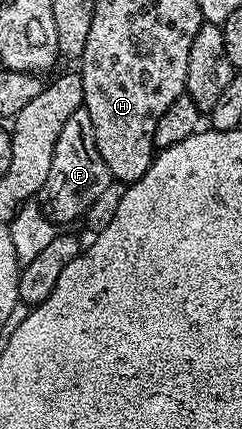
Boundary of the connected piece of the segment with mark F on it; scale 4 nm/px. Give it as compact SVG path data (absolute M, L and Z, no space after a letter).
M81 106L77 113L73 113L73 117L69 117L69 121L65 121L65 129L61 129L61 137L57 137L53 165L49 165L49 177L45 177L45 185L41 185L37 202L52 223L71 223L81 218L112 183L109 169L105 161L101 161L101 153L93 137L93 121L89 121L87 108Z

